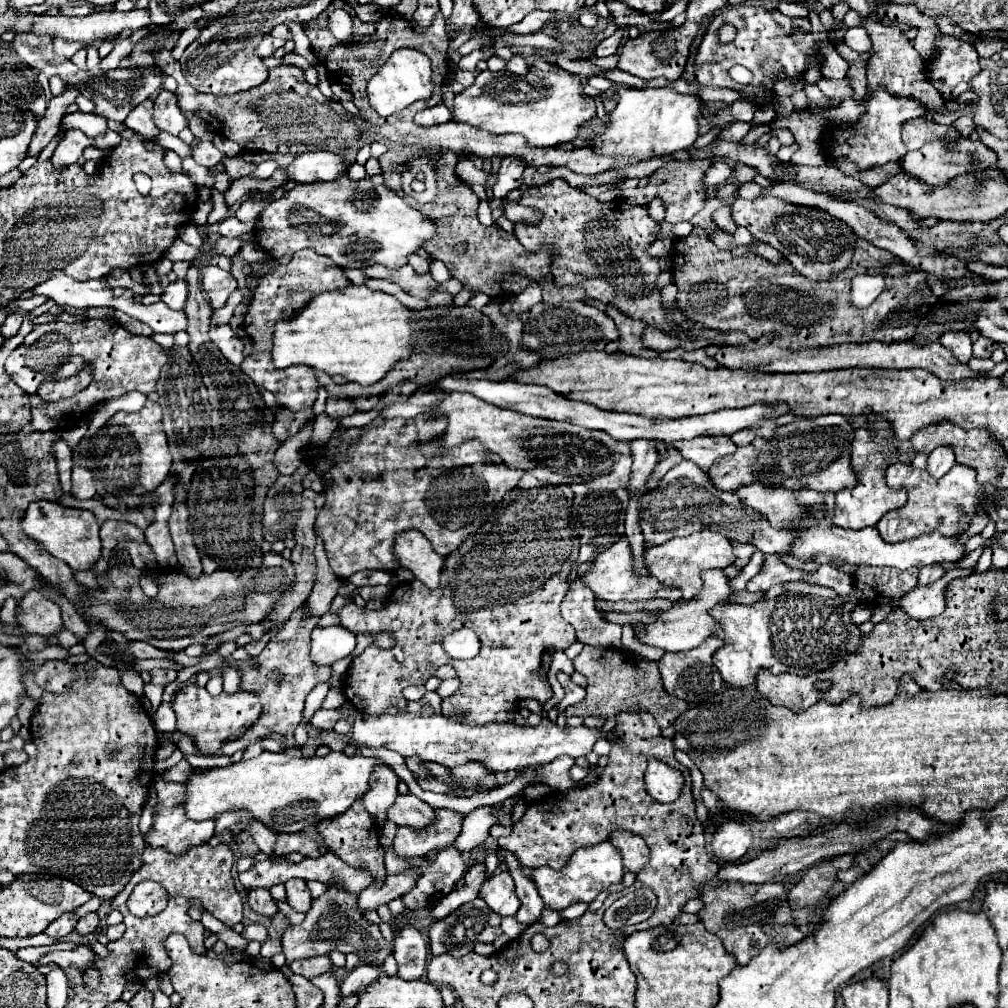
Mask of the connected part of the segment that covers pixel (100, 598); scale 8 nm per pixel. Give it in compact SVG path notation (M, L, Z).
M266 553L264 567L244 573L232 573L218 569L212 575L188 579L180 571L164 571L158 577L160 593L158 599L144 597L138 585L140 569L132 565L116 567L110 563L106 575L98 575L100 589L88 589L88 601L78 605L84 607L84 617L102 621L112 631L124 631L132 641L146 641L158 649L182 651L194 643L206 643L206 637L232 629L238 623L260 623L264 621L280 597L290 589L296 579L294 563L284 559L280 553Z

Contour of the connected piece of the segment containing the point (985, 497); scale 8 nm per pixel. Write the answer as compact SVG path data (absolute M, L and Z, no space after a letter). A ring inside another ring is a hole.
M894 463L886 471L886 481L892 483L892 487L904 487L908 491L906 505L890 511L876 525L882 539L888 543L906 541L906 539L912 539L912 537L918 537L918 535L924 535L930 531L938 531L946 537L958 535L962 517L968 517L972 521L978 511L988 513L988 507L998 509L1000 507L998 503L1002 501L1000 491L994 485L978 483L976 481L976 469L968 467L968 465L960 465L960 463L956 463L940 479L930 477L926 469L918 469L918 467L906 465L906 463Z

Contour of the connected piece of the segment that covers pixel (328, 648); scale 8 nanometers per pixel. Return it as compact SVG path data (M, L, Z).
M324 627L312 631L310 659L316 665L332 665L348 657L356 647L356 635L344 627Z

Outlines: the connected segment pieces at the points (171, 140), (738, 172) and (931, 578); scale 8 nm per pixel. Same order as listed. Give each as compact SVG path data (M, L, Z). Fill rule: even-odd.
M160 133L160 135L156 135L154 139L156 139L158 145L162 145L164 149L172 149L172 151L176 151L180 157L188 157L188 155L190 155L188 145L184 145L184 143L182 143L178 137L174 137L174 135Z
M738 163L736 169L734 169L734 177L736 177L738 183L748 183L748 181L754 179L754 169L748 167L748 165L740 165Z
M928 565L924 569L920 569L920 577L918 577L918 585L932 585L934 581L938 581L946 571L940 565Z

